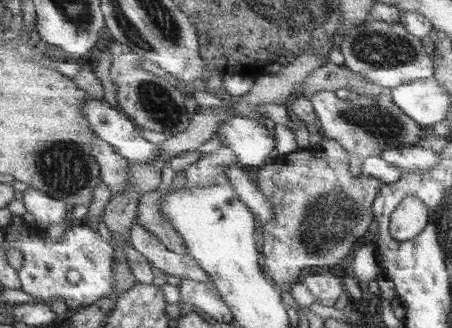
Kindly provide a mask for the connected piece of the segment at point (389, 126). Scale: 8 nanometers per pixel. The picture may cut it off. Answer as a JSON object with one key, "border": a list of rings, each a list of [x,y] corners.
{"border":[[[386,88],[380,98],[352,96],[347,100],[338,98],[334,91],[321,90],[308,95],[319,118],[318,137],[330,137],[337,140],[348,153],[350,172],[354,176],[362,172],[363,160],[369,156],[381,156],[383,150],[412,146],[424,143],[424,134],[428,131],[408,116],[394,103],[391,91]]]}

